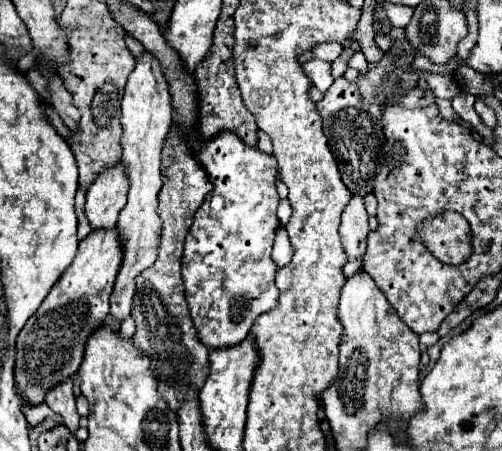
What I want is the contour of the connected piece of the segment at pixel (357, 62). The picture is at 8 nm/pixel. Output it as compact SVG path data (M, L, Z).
M358 51L354 56L351 56L348 67L354 67L361 75L366 75L368 72L368 63L361 51Z

